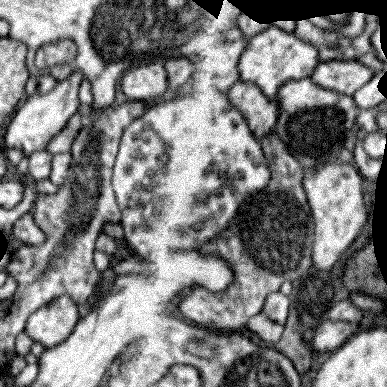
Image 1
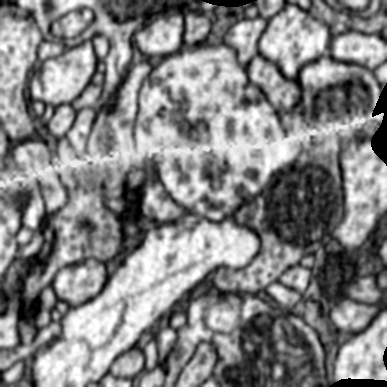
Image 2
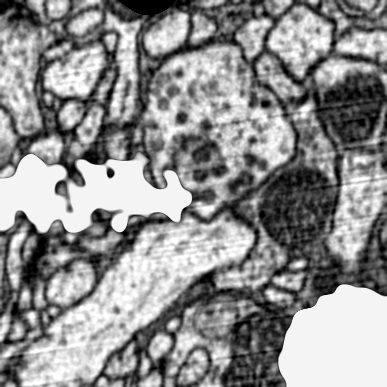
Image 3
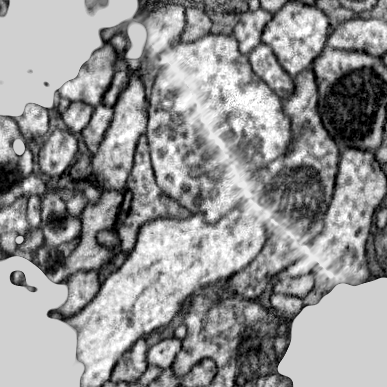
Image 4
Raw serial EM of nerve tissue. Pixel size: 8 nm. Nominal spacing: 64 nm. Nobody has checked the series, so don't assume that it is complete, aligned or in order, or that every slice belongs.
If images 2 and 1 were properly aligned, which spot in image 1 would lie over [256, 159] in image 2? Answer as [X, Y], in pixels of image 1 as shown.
[226, 188]

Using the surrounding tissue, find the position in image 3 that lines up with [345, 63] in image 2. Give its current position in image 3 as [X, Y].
[352, 61]

